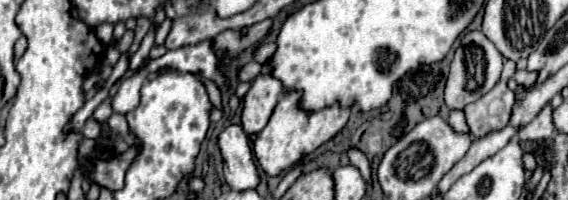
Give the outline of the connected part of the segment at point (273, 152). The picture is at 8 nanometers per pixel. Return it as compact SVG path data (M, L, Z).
M286 91L280 97L268 125L258 133L258 139L254 141L256 159L258 159L260 167L266 171L266 175L270 175L270 177L282 173L284 169L292 169L294 165L300 163L300 159L304 155L312 153L322 143L330 141L346 125L348 117L350 117L350 109L342 109L338 103L334 103L332 107L314 111L314 113L304 111L300 105L300 99L302 99L302 93Z

